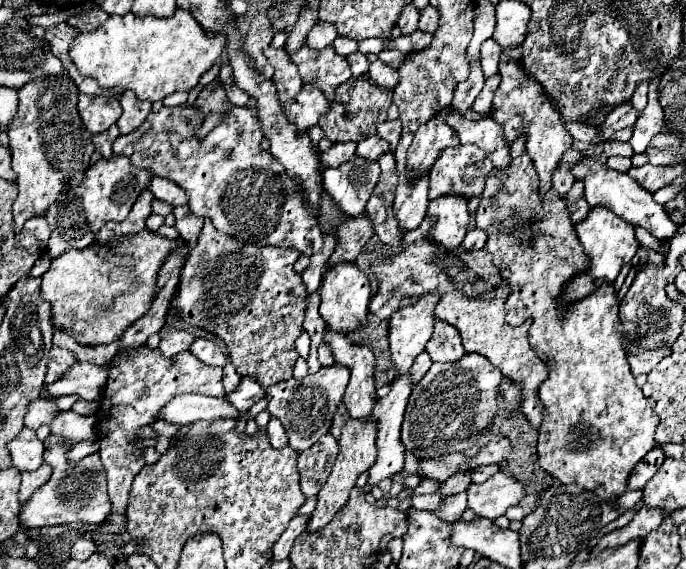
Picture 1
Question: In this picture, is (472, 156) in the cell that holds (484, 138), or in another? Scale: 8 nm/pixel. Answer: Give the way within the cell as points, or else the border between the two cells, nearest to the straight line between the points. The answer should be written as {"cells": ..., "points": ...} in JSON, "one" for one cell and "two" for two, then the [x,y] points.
{"cells":"two","points":[[461,144],[477,145],[492,160],[493,166],[495,168]]}

